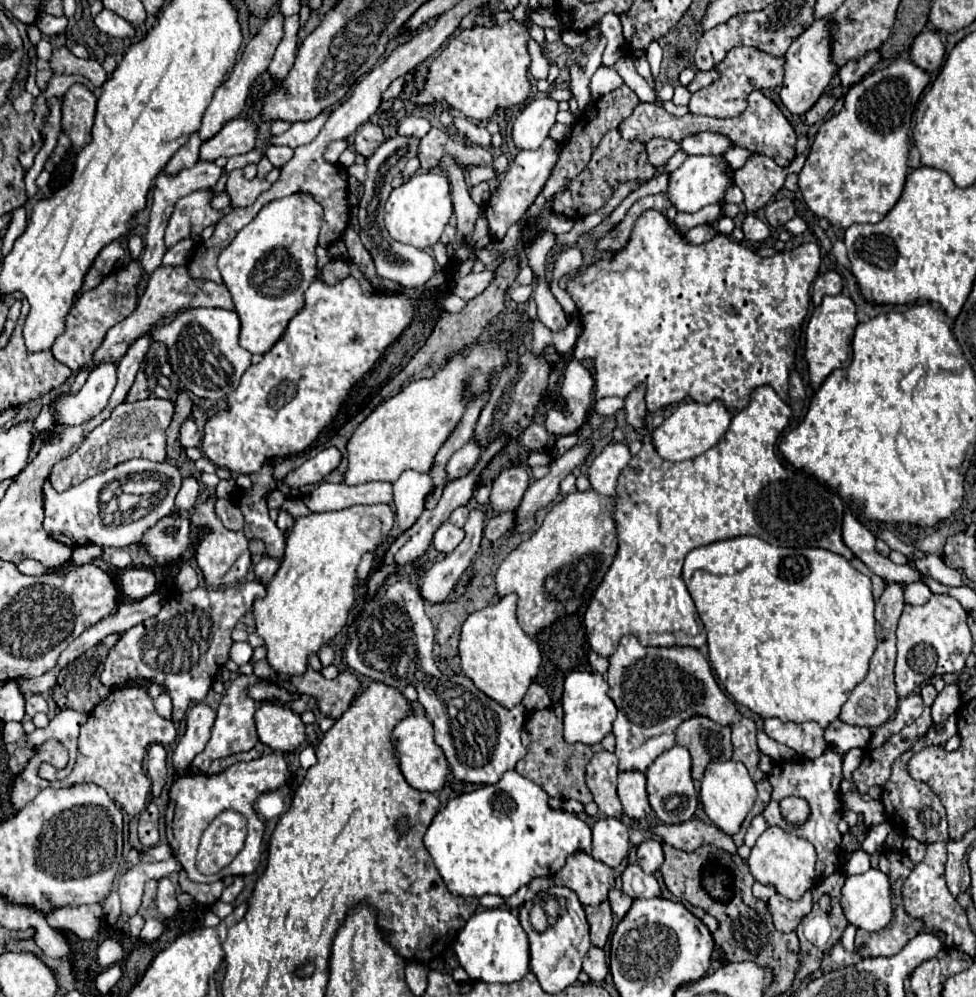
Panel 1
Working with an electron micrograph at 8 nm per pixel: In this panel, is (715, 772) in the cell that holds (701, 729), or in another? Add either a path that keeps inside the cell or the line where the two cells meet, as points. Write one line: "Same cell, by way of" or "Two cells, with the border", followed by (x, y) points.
Two cells, with the border (701, 779), (704, 776), (706, 767), (712, 761), (716, 760), (724, 762), (732, 760)

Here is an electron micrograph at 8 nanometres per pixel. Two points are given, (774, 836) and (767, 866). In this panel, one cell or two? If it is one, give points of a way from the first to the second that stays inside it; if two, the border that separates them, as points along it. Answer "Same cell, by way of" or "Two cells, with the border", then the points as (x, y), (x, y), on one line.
Same cell, by way of (765, 851)

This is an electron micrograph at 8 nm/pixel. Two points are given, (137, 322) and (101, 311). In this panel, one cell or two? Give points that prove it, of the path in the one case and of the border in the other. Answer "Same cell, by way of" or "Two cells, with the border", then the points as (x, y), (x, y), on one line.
Two cells, with the border (79, 372), (93, 357), (94, 351), (102, 344), (106, 333), (114, 325), (124, 321), (126, 317), (134, 313), (139, 303), (140, 293)

